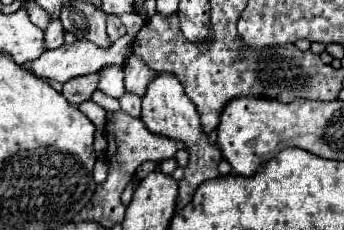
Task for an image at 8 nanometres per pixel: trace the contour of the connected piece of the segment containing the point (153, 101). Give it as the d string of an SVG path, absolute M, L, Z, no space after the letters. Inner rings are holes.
M157 74L157 78L149 84L145 96L143 96L143 112L141 112L141 120L143 124L149 128L149 132L165 136L165 138L173 138L173 140L181 140L185 144L185 150L189 152L189 164L185 168L183 178L177 182L179 184L179 194L177 194L177 210L185 208L189 204L189 200L193 198L195 190L211 180L211 178L219 178L219 162L223 158L221 150L217 148L217 144L211 144L207 140L207 134L203 134L201 128L201 118L197 108L193 106L193 102L185 96L183 86L179 84L179 80L171 74Z

